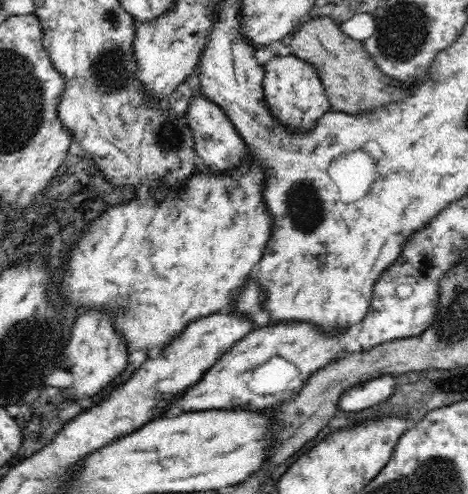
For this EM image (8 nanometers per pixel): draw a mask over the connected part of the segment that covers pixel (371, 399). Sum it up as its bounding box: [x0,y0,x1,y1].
[340,376,394,410]

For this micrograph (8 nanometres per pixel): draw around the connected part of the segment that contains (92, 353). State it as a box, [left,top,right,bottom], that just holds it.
[64,310,129,400]

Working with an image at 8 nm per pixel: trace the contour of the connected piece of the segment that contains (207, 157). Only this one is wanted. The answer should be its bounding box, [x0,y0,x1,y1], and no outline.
[185,94,248,172]

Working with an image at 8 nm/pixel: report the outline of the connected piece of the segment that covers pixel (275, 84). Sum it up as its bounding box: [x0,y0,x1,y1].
[263,54,332,132]

